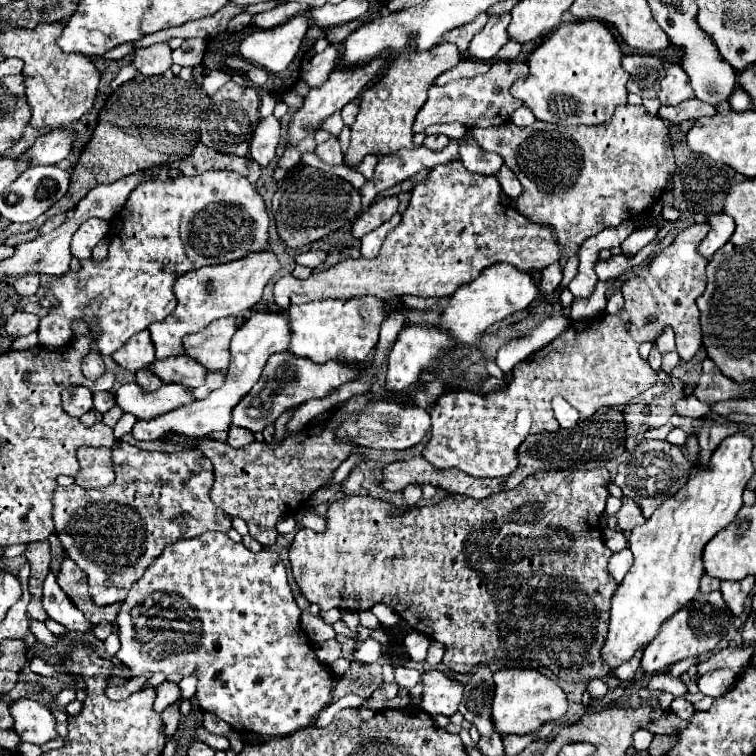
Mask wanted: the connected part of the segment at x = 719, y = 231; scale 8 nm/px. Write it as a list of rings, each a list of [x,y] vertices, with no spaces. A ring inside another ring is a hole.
[[[716,213],[716,215],[708,215],[706,223],[710,225],[710,231],[704,237],[704,241],[700,243],[698,251],[710,259],[714,255],[714,251],[720,249],[724,243],[728,243],[728,239],[732,237],[734,221],[726,213]]]

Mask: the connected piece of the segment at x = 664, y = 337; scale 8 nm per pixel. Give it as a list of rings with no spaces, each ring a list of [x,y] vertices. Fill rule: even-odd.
[[[666,329],[656,341],[656,349],[660,351],[660,355],[664,355],[664,353],[668,353],[668,351],[674,351],[674,331],[672,329]]]

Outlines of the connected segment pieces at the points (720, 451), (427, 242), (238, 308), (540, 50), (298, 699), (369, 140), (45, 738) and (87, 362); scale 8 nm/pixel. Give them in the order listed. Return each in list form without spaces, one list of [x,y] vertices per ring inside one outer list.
[[[740,431],[720,443],[712,453],[710,469],[706,469],[698,459],[698,439],[688,437],[688,455],[696,459],[690,481],[672,499],[660,505],[652,519],[630,531],[628,547],[634,555],[634,565],[612,597],[608,635],[600,651],[602,663],[608,665],[610,671],[646,647],[656,637],[660,625],[684,609],[698,593],[700,577],[704,575],[702,551],[718,531],[736,519],[742,507],[742,491],[754,475],[750,453],[752,437],[748,431]]]
[[[458,159],[436,165],[426,181],[418,183],[412,191],[410,205],[402,215],[400,225],[396,225],[384,239],[380,255],[376,259],[344,259],[338,265],[314,273],[308,279],[300,281],[292,275],[282,277],[274,285],[274,301],[280,309],[288,305],[302,305],[322,299],[350,299],[358,295],[376,295],[380,299],[396,299],[400,295],[416,297],[450,297],[460,285],[474,281],[486,267],[494,263],[510,263],[518,271],[532,273],[542,271],[544,267],[560,261],[562,253],[552,235],[550,225],[540,225],[520,215],[512,207],[504,207],[498,201],[498,181],[496,177],[470,173]]]
[[[268,249],[260,255],[248,255],[248,259],[238,259],[236,263],[202,267],[202,269],[190,271],[188,275],[182,275],[180,279],[176,279],[178,307],[164,321],[152,323],[148,327],[154,347],[156,347],[156,359],[166,359],[170,355],[182,355],[184,335],[202,331],[212,321],[228,317],[230,313],[246,313],[248,309],[252,309],[262,299],[262,291],[266,283],[278,269],[280,269],[278,259]]]
[[[600,21],[562,23],[528,57],[530,75],[518,79],[510,93],[520,99],[536,119],[556,125],[600,125],[612,119],[618,105],[626,105],[628,73],[620,65],[622,51]]]
[[[208,531],[208,533],[204,533],[200,537],[194,537],[194,539],[184,539],[184,541],[170,543],[168,547],[164,547],[164,551],[156,557],[156,561],[136,581],[136,585],[128,591],[126,599],[122,601],[122,609],[120,609],[118,619],[116,619],[116,631],[118,631],[118,639],[120,639],[122,647],[116,653],[116,659],[120,661],[124,671],[116,673],[116,677],[132,679],[132,677],[142,677],[142,675],[152,675],[152,673],[198,675],[198,687],[196,687],[194,699],[202,707],[202,711],[214,713],[216,717],[226,721],[236,731],[250,731],[250,733],[258,733],[258,735],[266,735],[266,737],[292,735],[298,729],[314,725],[314,721],[318,719],[318,713],[326,705],[330,705],[330,701],[332,701],[330,693],[332,693],[332,683],[334,683],[330,669],[324,663],[320,663],[320,659],[316,657],[312,641],[308,639],[308,635],[300,627],[300,613],[302,611],[296,605],[294,595],[288,587],[286,567],[284,567],[278,553],[268,551],[268,549],[264,549],[260,553],[254,553],[254,551],[246,549],[242,543],[234,543],[226,533],[216,533],[216,531]]]
[[[440,43],[438,47],[428,49],[424,53],[416,53],[416,55],[412,53],[412,57],[404,61],[392,61],[386,73],[360,95],[360,113],[352,125],[350,147],[344,155],[344,163],[356,167],[358,163],[362,163],[366,155],[382,157],[396,153],[402,147],[414,149],[412,125],[416,113],[426,101],[426,91],[438,75],[452,69],[458,61],[460,61],[460,53],[452,43]]]
[[[18,699],[12,703],[12,717],[16,721],[16,733],[26,743],[42,745],[58,737],[56,719],[52,711],[42,703],[36,703],[32,699]]]
[[[90,351],[82,361],[82,375],[90,381],[96,381],[104,373],[104,361],[98,351]]]

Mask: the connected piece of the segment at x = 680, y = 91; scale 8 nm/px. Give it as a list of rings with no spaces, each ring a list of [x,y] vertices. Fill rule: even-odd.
[[[678,63],[666,65],[666,75],[662,79],[662,87],[658,99],[662,105],[678,105],[686,99],[692,99],[694,91],[690,87],[690,79]]]

